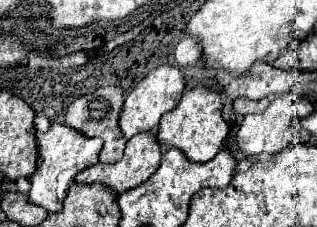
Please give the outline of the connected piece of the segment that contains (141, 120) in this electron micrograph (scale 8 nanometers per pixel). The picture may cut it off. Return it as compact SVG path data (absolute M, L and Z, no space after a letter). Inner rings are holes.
M161 64L157 68L153 68L133 90L131 94L125 98L125 106L121 110L121 118L119 118L119 126L123 130L125 138L133 138L139 132L149 132L155 130L159 126L159 120L165 112L173 110L185 90L185 76L177 66L171 64Z

